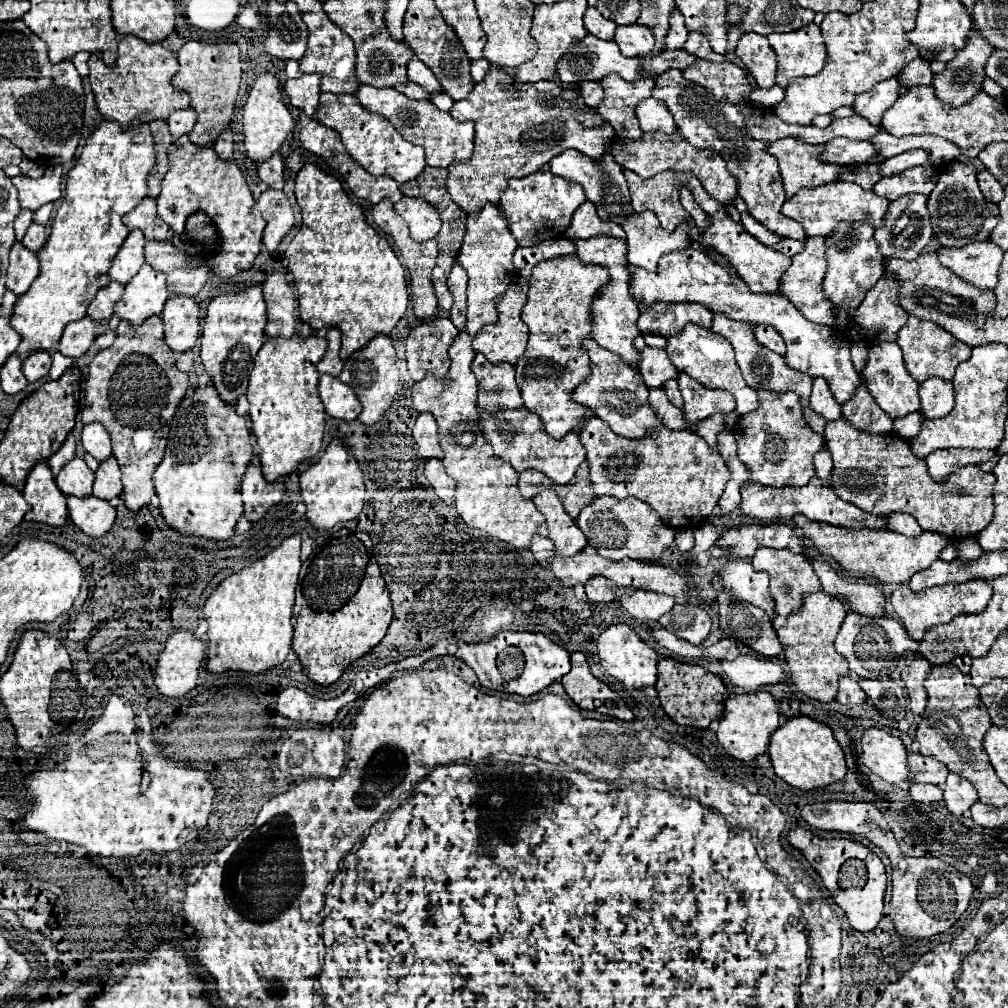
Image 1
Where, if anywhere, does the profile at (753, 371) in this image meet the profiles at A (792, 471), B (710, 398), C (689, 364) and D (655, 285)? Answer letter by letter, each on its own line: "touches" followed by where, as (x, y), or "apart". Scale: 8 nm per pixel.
A: touches (799, 405)
B: apart
C: touches (735, 359)
D: touches (796, 370)

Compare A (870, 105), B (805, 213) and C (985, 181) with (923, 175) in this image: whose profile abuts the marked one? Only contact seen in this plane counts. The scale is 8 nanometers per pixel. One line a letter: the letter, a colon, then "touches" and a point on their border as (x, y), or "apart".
A: apart
B: touches (879, 196)
C: apart

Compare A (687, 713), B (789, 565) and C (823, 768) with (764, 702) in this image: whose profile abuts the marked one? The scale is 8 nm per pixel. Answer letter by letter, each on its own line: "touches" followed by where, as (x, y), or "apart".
A: touches (724, 708)
B: apart
C: touches (769, 739)

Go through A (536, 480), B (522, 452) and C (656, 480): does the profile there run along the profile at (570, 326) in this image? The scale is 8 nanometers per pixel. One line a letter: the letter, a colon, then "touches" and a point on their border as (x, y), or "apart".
A: apart
B: touches (544, 425)
C: touches (584, 419)

